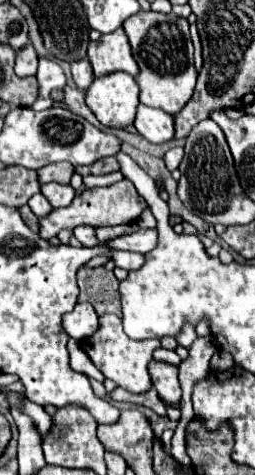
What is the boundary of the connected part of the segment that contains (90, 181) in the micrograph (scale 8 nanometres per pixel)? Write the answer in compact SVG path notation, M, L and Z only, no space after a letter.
M115 171L100 176L88 175L83 177L83 183L87 189L93 187L105 187L114 184L123 178L124 176L120 171Z

